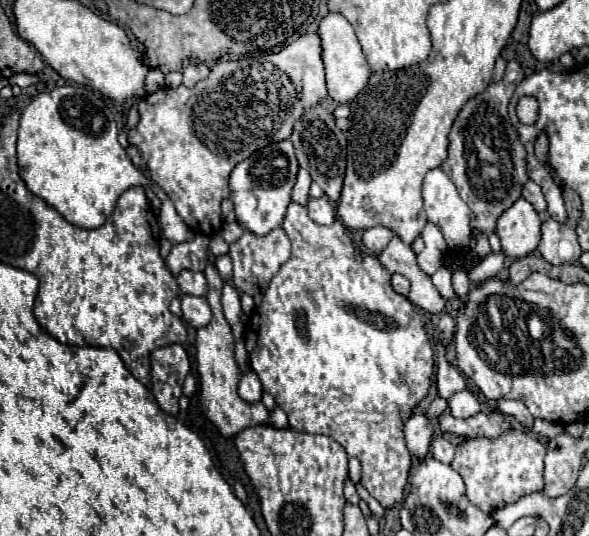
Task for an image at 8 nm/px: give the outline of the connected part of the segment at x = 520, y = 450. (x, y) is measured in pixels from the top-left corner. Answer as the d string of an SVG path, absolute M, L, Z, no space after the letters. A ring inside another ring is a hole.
M508 429L496 439L488 437L466 439L462 445L456 447L452 469L462 475L466 483L468 501L478 509L482 509L484 513L492 513L500 507L516 503L524 495L542 491L544 455L546 455L546 445L542 441L520 429Z

